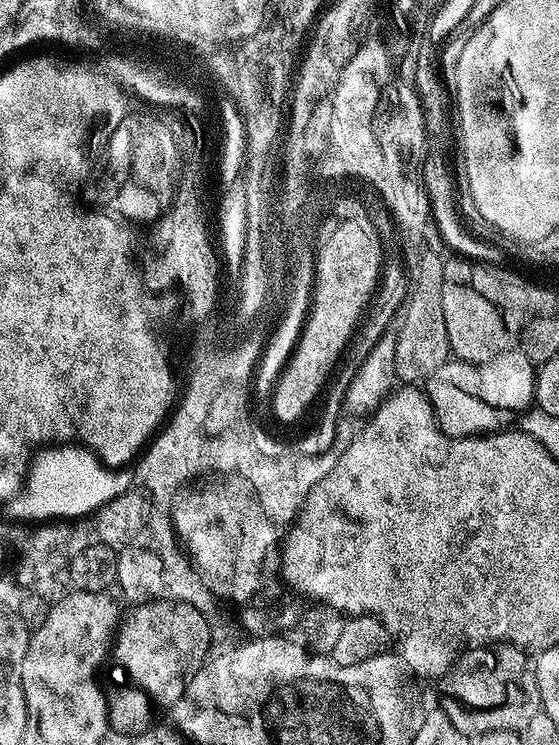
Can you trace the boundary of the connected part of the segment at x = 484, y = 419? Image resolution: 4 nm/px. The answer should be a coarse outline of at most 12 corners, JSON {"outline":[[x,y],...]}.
{"outline":[[523,350],[449,359],[426,381],[447,436],[507,429],[533,407]]}

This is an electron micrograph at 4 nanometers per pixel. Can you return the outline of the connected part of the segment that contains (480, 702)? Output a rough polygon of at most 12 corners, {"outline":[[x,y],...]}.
{"outline":[[508,641],[471,648],[438,694],[476,709],[507,703],[527,653]]}

